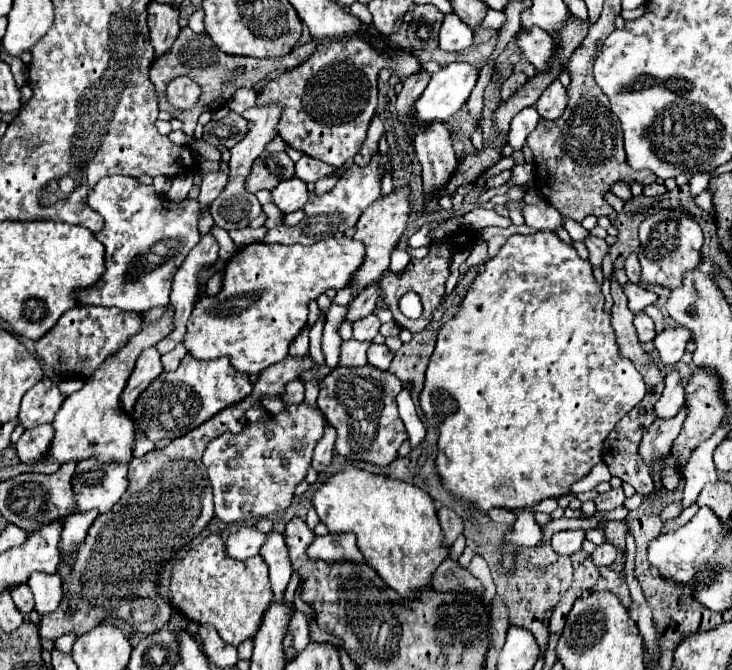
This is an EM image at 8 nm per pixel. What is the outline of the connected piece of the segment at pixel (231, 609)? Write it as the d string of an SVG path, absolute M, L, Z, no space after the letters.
M213 532L207 538L203 538L201 544L193 546L185 558L181 558L171 568L169 578L169 594L167 602L169 606L175 606L185 618L201 624L201 618L205 618L205 624L211 624L217 628L219 636L233 646L239 646L245 638L253 638L257 632L257 626L261 624L263 612L269 608L269 602L273 598L273 592L269 588L269 568L261 556L253 556L249 560L235 560L227 554L227 546L221 534Z

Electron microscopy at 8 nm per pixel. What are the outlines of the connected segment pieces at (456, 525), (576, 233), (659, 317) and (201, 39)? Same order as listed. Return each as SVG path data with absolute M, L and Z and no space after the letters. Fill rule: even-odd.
M441 506L437 510L439 514L439 522L441 522L441 528L445 532L445 544L453 544L455 538L463 532L463 520L447 506Z
M563 218L563 228L569 232L569 236L573 238L573 240L585 240L585 236L589 236L589 232L581 226L581 224L577 224L575 220L569 220L569 218Z
M649 305L644 312L653 320L657 334L665 329L665 319L661 311L655 305Z
M183 28L179 38L175 40L173 48L163 54L157 62L153 62L151 70L149 70L149 80L155 86L157 98L159 98L159 110L171 112L175 118L179 118L183 123L182 131L188 136L194 135L194 130L197 124L197 119L204 110L211 110L211 106L223 106L235 90L239 88L255 88L259 82L263 82L269 74L273 72L283 72L283 70L291 70L299 64L303 64L315 50L317 46L323 44L323 40L311 40L307 44L297 46L295 50L291 50L291 54L281 56L281 58L265 58L265 60L257 60L257 58L241 58L241 56L227 56L221 50L217 50L215 42L207 36L207 34L195 34L191 32L191 28ZM243 68L243 74L235 76L235 70ZM177 76L189 76L193 82L199 84L201 88L201 96L199 102L194 107L187 110L180 110L171 106L165 94L167 84L177 78Z

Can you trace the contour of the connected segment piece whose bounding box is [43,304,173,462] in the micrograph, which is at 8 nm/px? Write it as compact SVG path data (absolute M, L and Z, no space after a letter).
M169 304L165 314L157 322L143 322L141 330L129 338L129 342L111 354L91 378L85 380L85 386L79 392L73 392L65 398L57 418L53 420L55 438L51 442L49 454L43 460L57 460L57 462L79 462L87 458L97 458L103 462L129 462L133 458L133 422L121 410L121 390L125 388L127 378L131 376L139 354L159 340L163 340L173 330L173 306Z

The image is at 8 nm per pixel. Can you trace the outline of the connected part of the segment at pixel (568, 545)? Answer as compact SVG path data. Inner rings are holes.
M561 530L561 532L555 532L553 538L551 538L551 548L557 552L557 554L563 554L563 556L571 556L575 552L581 550L581 544L585 540L585 530Z

